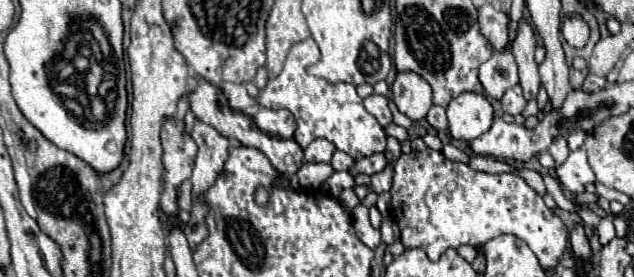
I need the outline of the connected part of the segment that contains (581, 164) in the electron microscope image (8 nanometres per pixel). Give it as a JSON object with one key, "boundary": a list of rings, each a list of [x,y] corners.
{"boundary":[[[585,149],[571,151],[567,161],[561,167],[557,167],[557,177],[563,185],[563,189],[573,191],[573,193],[585,191],[587,183],[595,183],[595,173],[589,167]]]}

